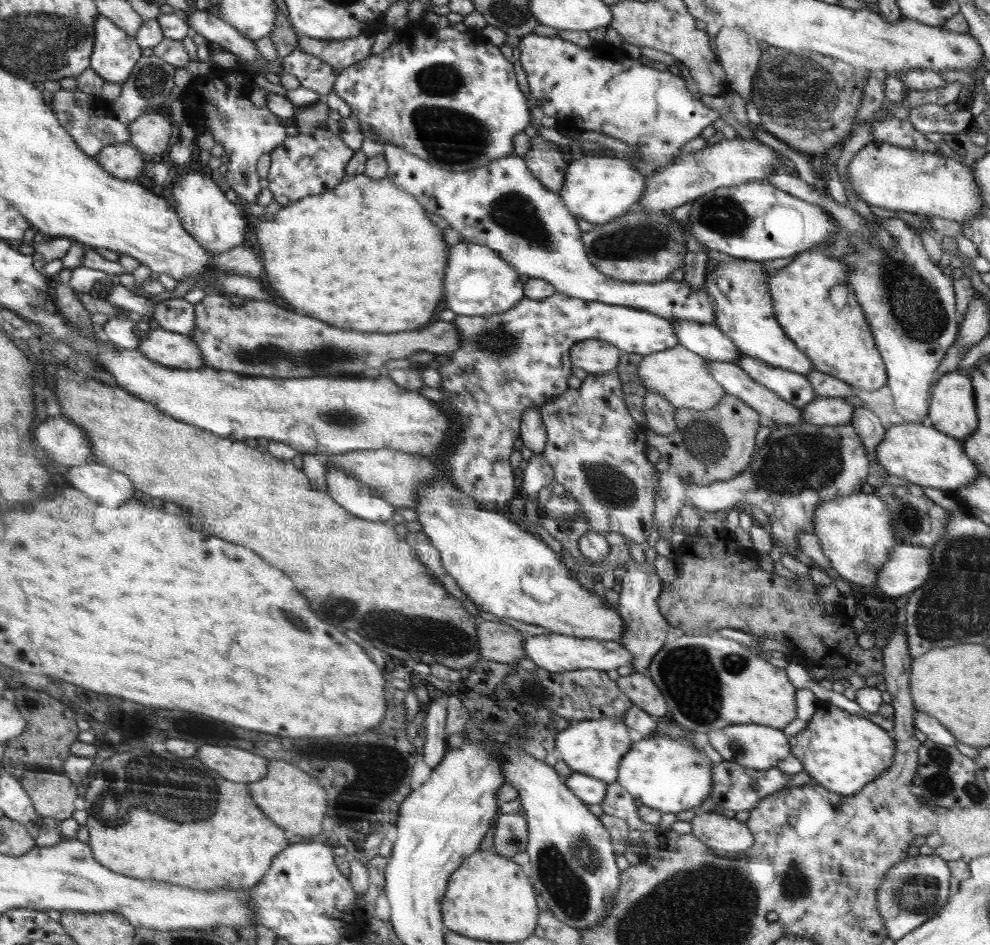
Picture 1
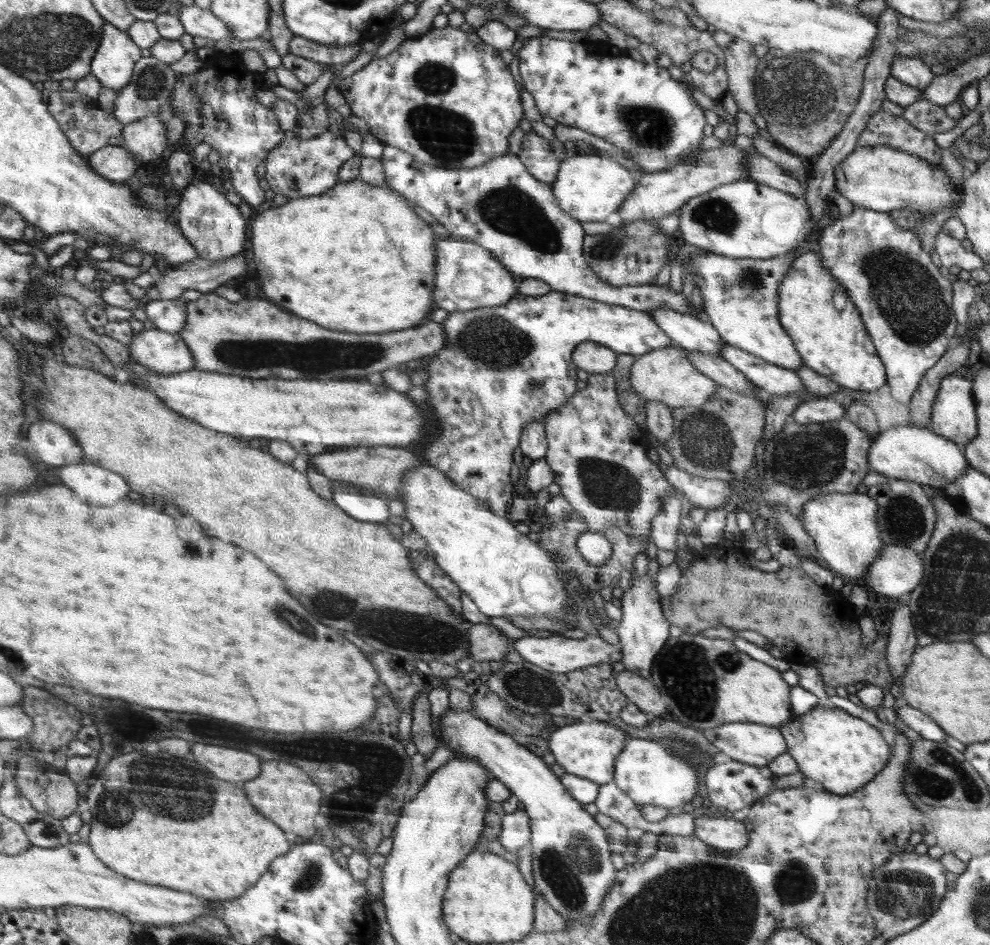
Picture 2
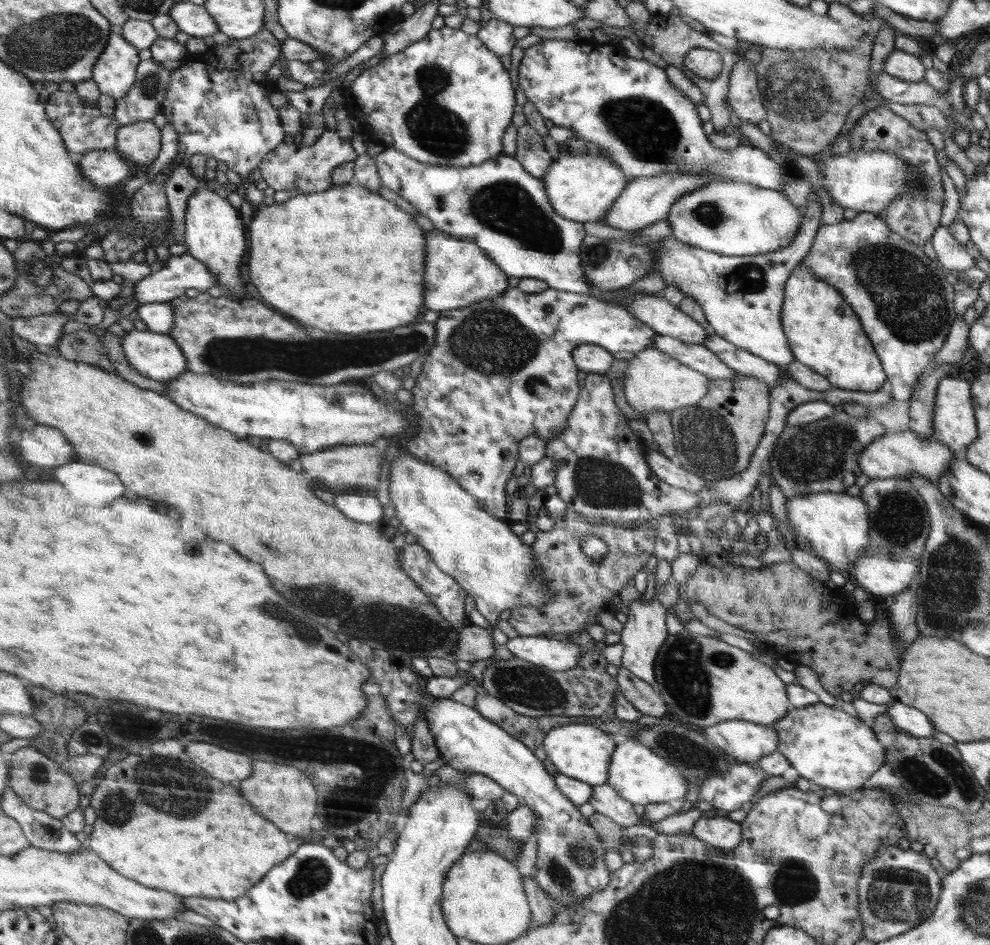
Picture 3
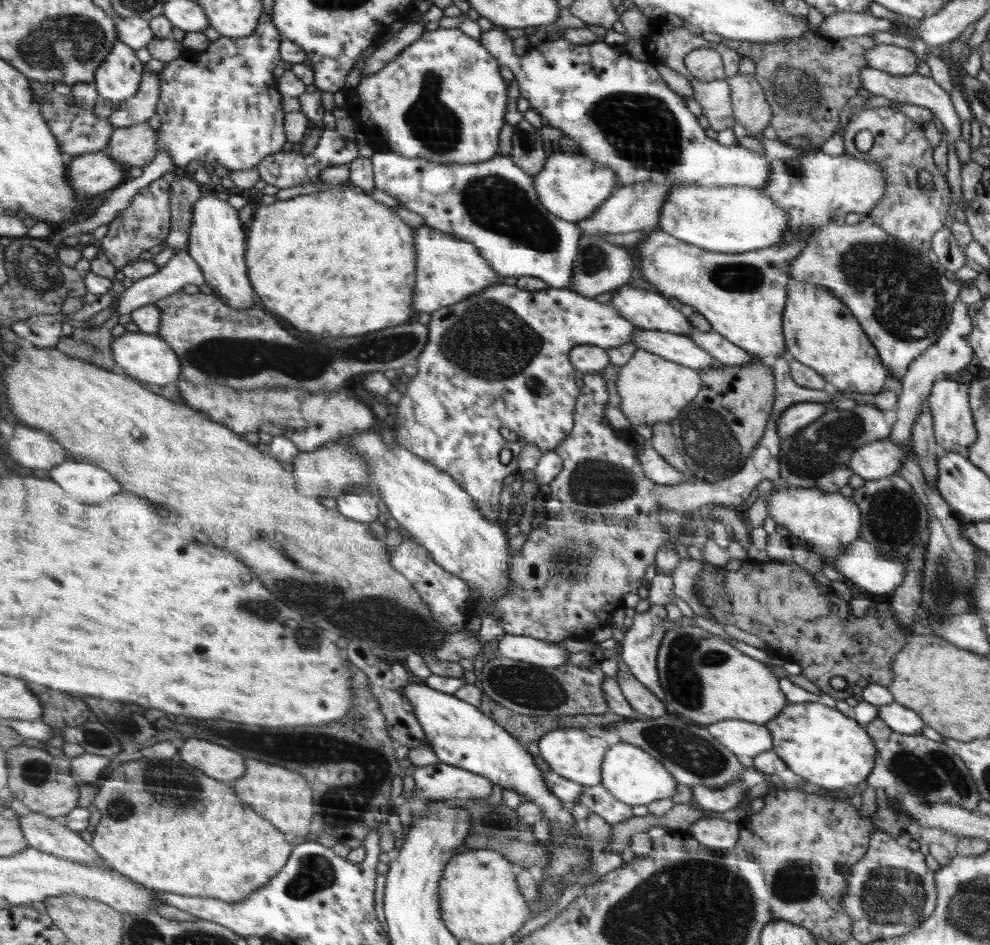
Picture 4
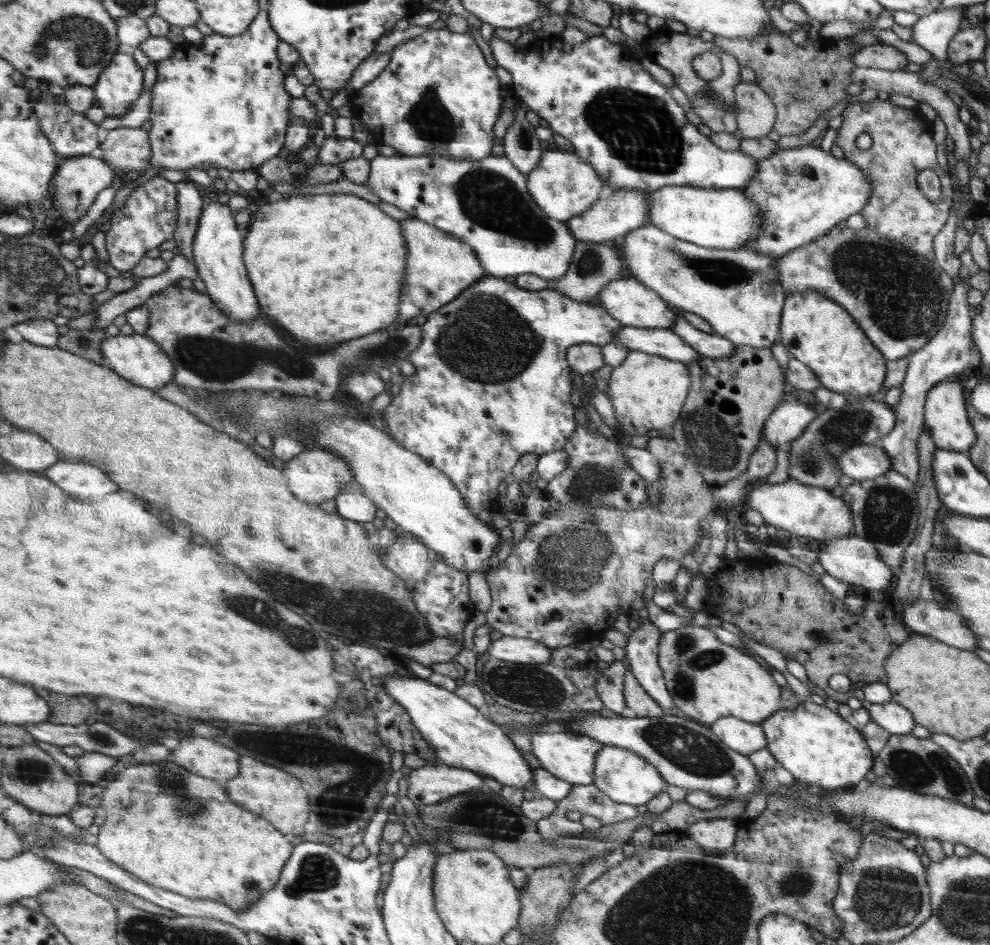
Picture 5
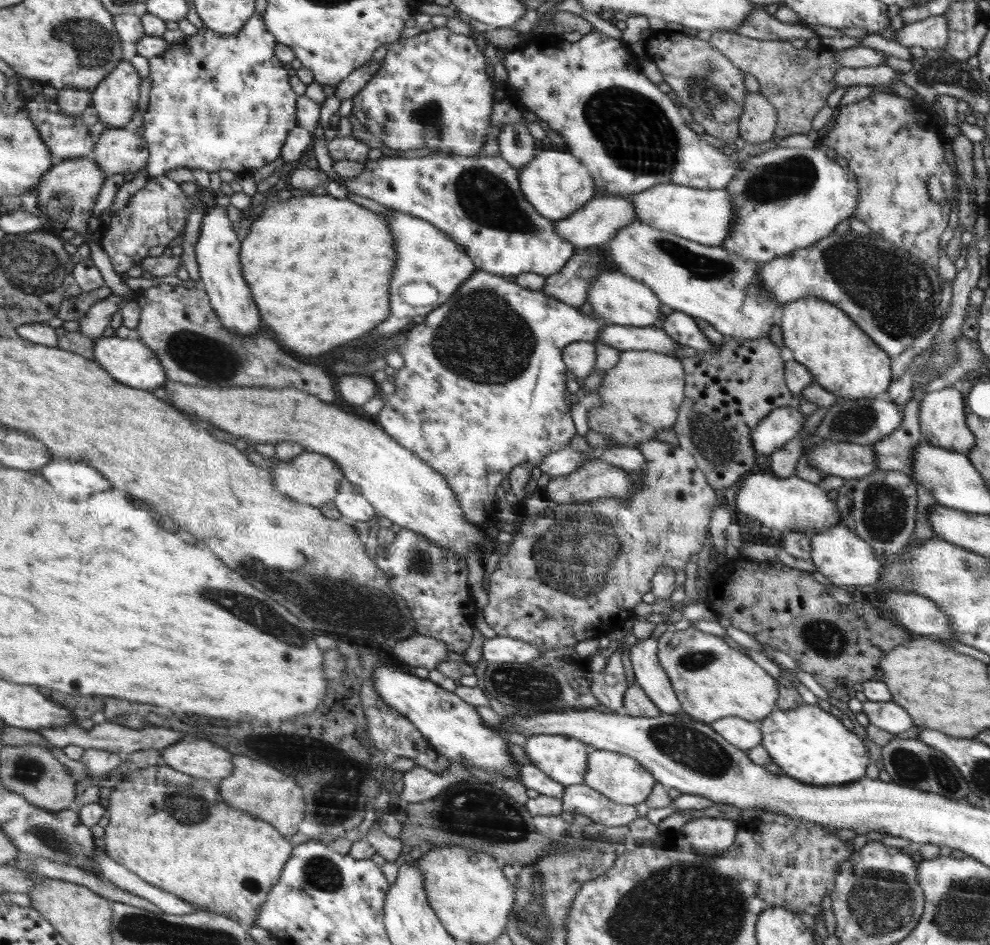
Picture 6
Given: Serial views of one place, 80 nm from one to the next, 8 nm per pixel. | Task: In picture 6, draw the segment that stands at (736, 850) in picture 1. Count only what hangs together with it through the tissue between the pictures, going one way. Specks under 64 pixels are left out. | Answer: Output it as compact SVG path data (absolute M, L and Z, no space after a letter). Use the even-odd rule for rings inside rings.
M726 818L692 819L680 830L691 841L696 853L710 856L710 852L714 852L712 857L721 856L724 850L731 847L738 832L736 824Z

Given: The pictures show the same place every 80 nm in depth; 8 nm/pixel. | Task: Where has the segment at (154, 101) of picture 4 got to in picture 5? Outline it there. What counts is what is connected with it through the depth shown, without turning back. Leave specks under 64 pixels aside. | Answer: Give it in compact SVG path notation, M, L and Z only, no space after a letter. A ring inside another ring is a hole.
M155 87L152 89L145 89L143 95L128 114L124 116L108 117L104 122L100 122L99 126L100 129L102 129L101 137L103 140L105 141L107 139L107 135L111 130L124 127L140 128L144 126L144 124L150 120L152 114L154 91Z

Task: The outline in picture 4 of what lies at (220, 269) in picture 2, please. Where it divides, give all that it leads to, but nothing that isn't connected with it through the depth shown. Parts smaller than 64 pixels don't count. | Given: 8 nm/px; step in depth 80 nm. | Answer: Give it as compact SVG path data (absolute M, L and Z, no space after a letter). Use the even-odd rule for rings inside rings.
M191 251L178 252L160 272L130 283L121 295L116 311L131 314L147 304L155 304L158 299L182 291L188 284L200 286L205 283L204 269L196 262Z

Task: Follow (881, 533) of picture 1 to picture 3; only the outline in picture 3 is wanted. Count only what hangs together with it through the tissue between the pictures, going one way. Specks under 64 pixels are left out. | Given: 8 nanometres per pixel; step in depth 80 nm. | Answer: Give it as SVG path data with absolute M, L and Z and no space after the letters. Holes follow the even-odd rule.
M819 492L790 497L786 501L787 519L798 535L807 538L814 554L845 575L853 562L861 557L871 543L870 512L866 501L848 493Z

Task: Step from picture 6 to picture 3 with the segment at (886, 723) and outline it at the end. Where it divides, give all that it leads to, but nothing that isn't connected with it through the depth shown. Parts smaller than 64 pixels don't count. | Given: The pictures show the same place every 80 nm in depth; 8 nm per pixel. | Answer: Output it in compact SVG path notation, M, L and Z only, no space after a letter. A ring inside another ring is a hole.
M891 702L885 713L890 715L895 727L902 728L912 736L928 738L933 735L934 728L930 720L926 720L926 714L918 712L916 708L903 702Z

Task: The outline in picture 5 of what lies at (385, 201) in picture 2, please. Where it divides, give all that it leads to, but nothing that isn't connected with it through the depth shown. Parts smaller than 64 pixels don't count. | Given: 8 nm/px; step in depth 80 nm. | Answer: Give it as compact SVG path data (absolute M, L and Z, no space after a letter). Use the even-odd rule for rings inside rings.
M318 194L318 195L298 195L296 197L278 200L278 202L268 203L252 213L252 221L249 225L248 234L245 236L243 244L243 261L247 264L248 276L251 277L252 284L256 284L256 296L260 296L260 308L264 308L264 314L268 318L276 320L276 326L294 340L298 340L304 346L330 346L338 344L350 338L360 338L366 336L378 328L384 328L388 324L396 324L396 314L398 314L398 296L400 296L400 282L405 273L407 248L403 237L402 225L398 220L384 214L376 204L367 202L352 194Z

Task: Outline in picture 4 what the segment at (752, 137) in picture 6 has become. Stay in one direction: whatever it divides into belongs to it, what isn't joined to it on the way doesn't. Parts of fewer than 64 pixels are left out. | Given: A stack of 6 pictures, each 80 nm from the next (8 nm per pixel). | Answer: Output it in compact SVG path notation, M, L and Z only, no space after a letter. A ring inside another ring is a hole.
M738 72L730 79L730 85L734 122L744 126L748 134L762 133L769 125L773 112L755 75Z

